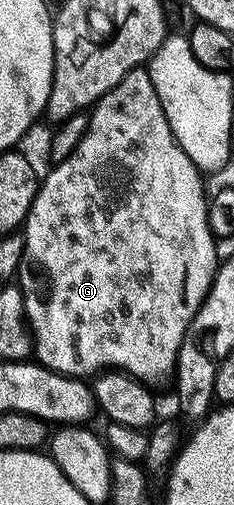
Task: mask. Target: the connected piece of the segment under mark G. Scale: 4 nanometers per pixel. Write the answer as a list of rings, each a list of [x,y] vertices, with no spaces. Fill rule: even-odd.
[[[147,70],[130,73],[122,81],[122,85],[118,85],[118,89],[102,97],[102,101],[91,112],[90,129],[86,137],[82,137],[82,145],[78,145],[78,149],[74,149],[74,153],[64,163],[57,163],[51,169],[53,171],[48,176],[43,176],[40,192],[37,193],[28,221],[22,228],[24,262],[20,265],[18,276],[18,286],[24,295],[28,325],[34,340],[35,362],[59,375],[68,375],[71,379],[95,377],[105,371],[122,371],[149,385],[164,383],[167,379],[169,382],[177,368],[183,339],[195,315],[211,293],[218,268],[218,240],[212,235],[208,224],[210,199],[207,194],[204,196],[205,176],[194,165],[194,161],[190,161],[182,145],[178,145],[170,129],[166,109],[162,101],[158,101],[158,89],[154,89],[154,81]]]

